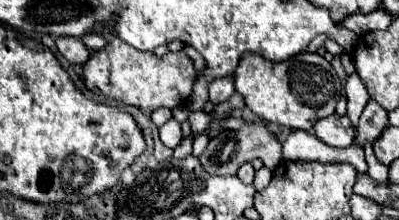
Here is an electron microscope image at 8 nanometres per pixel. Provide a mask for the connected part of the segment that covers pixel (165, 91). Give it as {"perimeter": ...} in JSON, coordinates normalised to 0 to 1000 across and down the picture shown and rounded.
{"perimeter":[[[258,141],[253,159],[273,177],[273,205],[253,232],[233,232],[208,305],[208,368],[223,414],[248,414],[278,450],[308,459],[373,514],[398,486],[439,495],[469,468],[494,359],[479,259],[464,241],[419,241],[393,259],[383,241],[353,241],[338,214],[323,214],[323,195],[303,186],[273,141]]]}

